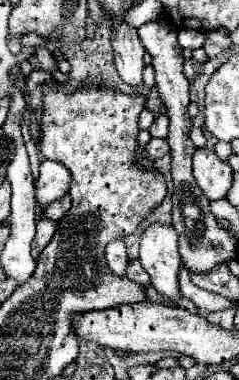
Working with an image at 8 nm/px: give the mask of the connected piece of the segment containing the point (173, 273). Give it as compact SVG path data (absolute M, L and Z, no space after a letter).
M150 224L140 238L140 262L152 278L152 286L168 298L180 298L178 290L178 232L172 224Z

